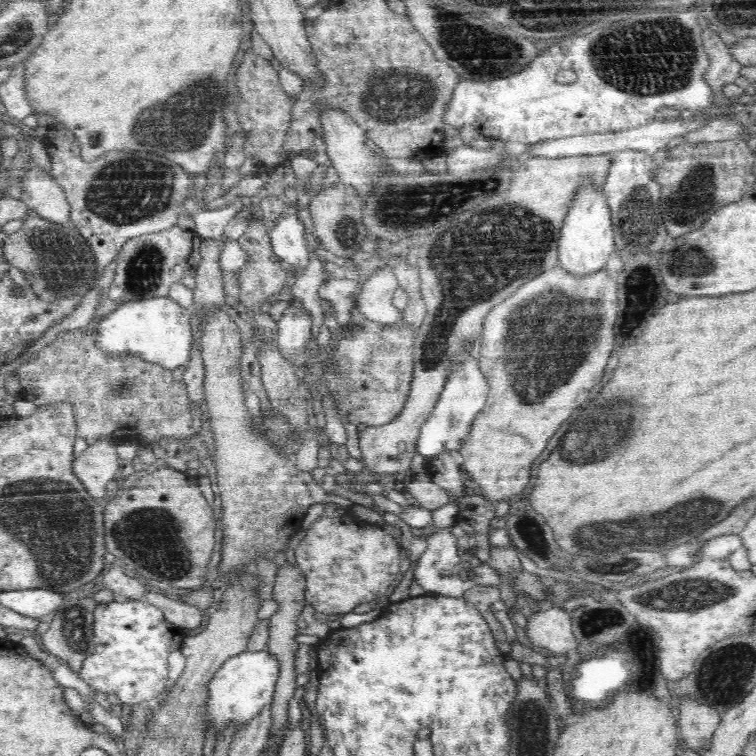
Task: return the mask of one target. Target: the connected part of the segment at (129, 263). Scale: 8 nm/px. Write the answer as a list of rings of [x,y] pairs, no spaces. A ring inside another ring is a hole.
[[[178,225],[126,240],[115,260],[115,279],[111,283],[107,297],[117,301],[116,304],[138,299],[166,297],[172,284],[179,282],[185,273],[196,274],[198,259],[200,259],[198,243],[196,233],[184,231]]]

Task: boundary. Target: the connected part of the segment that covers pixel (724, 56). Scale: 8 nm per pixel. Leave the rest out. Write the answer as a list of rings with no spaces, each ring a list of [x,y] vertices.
[[[710,24],[703,30],[701,37],[704,51],[710,61],[708,70],[704,72],[704,79],[712,87],[712,91],[722,94],[722,87],[734,83],[742,65],[730,55],[730,49],[720,39],[717,29]]]

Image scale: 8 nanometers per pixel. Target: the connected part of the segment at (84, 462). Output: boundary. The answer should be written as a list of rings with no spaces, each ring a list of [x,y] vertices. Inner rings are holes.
[[[104,440],[88,445],[75,457],[72,471],[84,483],[88,493],[98,500],[106,494],[108,482],[115,480],[122,465],[116,443]]]

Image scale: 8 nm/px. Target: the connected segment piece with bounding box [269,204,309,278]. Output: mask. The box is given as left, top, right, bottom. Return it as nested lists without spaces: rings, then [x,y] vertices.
[[[289,204],[279,219],[278,222],[269,224],[274,254],[278,260],[291,264],[296,270],[296,276],[300,278],[308,268],[309,259],[304,225]]]

